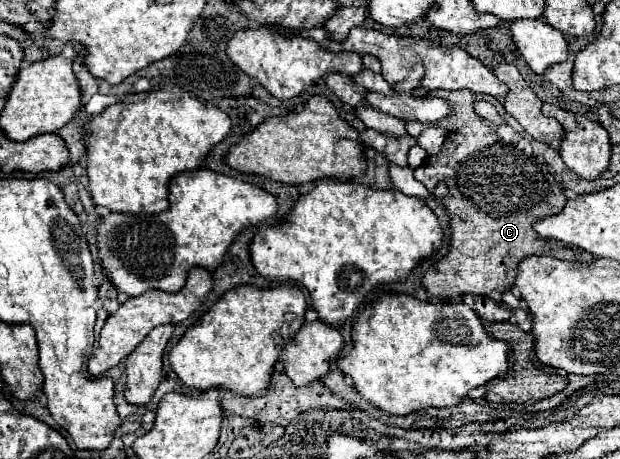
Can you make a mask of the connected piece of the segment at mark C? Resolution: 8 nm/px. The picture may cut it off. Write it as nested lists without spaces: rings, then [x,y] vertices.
[[[467,89],[461,91],[429,91],[429,97],[441,97],[449,101],[453,107],[453,115],[449,119],[438,123],[440,127],[449,129],[449,135],[441,147],[441,153],[427,157],[417,169],[415,169],[415,179],[421,181],[431,193],[435,191],[437,183],[447,183],[447,195],[441,199],[445,205],[445,211],[449,215],[449,225],[451,225],[451,249],[447,255],[431,267],[425,277],[423,277],[423,287],[429,295],[439,297],[439,299],[453,299],[461,297],[465,293],[473,295],[489,295],[491,291],[509,291],[515,281],[515,269],[517,263],[529,255],[551,255],[563,261],[593,261],[591,253],[585,253],[585,259],[581,259],[583,251],[567,247],[563,243],[549,243],[547,239],[541,239],[533,231],[533,223],[537,219],[543,219],[547,215],[559,213],[567,199],[563,195],[563,187],[555,181],[555,177],[543,169],[543,165],[537,165],[533,155],[525,155],[521,149],[515,145],[503,143],[497,133],[491,131],[489,123],[495,125],[505,125],[505,119],[499,115],[499,111],[487,103],[487,101],[475,101],[473,105],[473,93]]]

